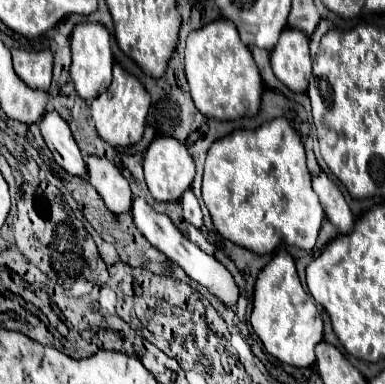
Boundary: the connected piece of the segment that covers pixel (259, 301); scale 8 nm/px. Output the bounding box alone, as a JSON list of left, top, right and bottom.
[251,249,323,367]

